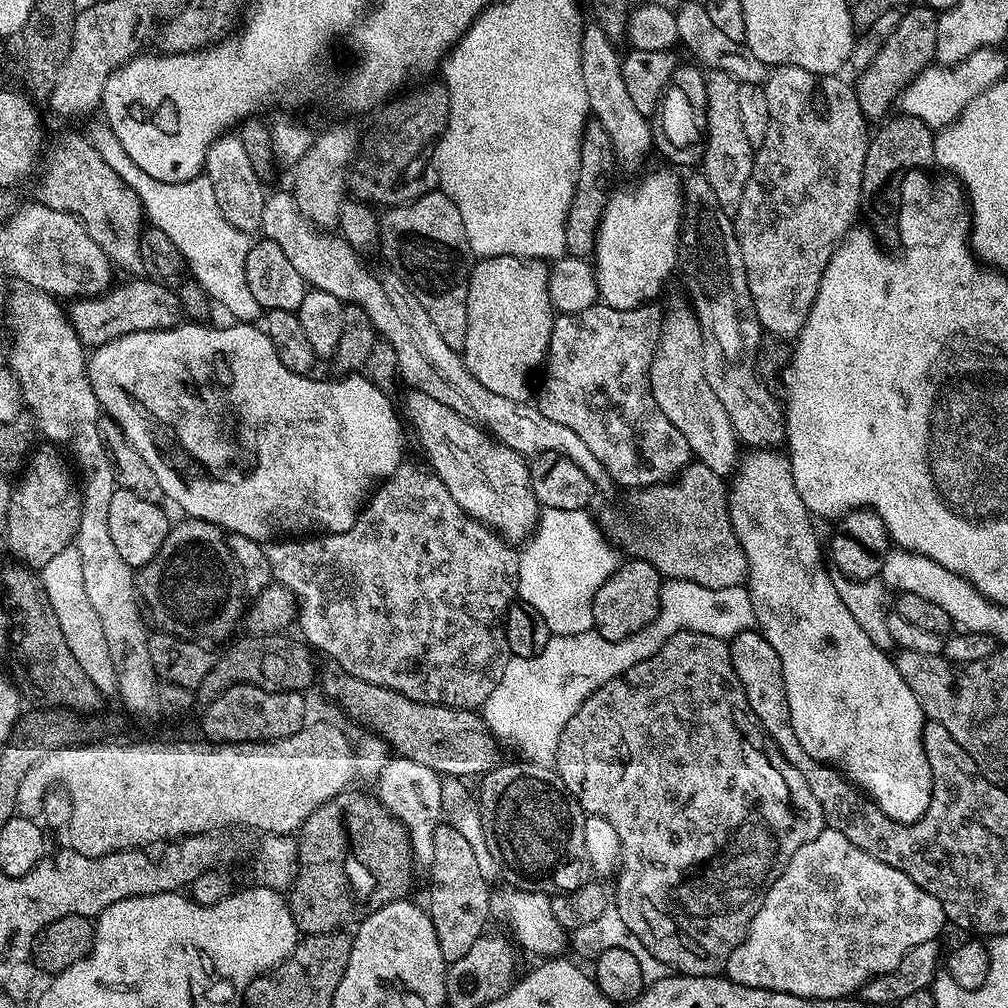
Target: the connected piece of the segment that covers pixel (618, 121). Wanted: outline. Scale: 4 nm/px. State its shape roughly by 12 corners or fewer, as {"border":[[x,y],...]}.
{"border":[[594,22],[580,43],[588,112],[617,161],[636,168],[654,148],[622,56]]}

